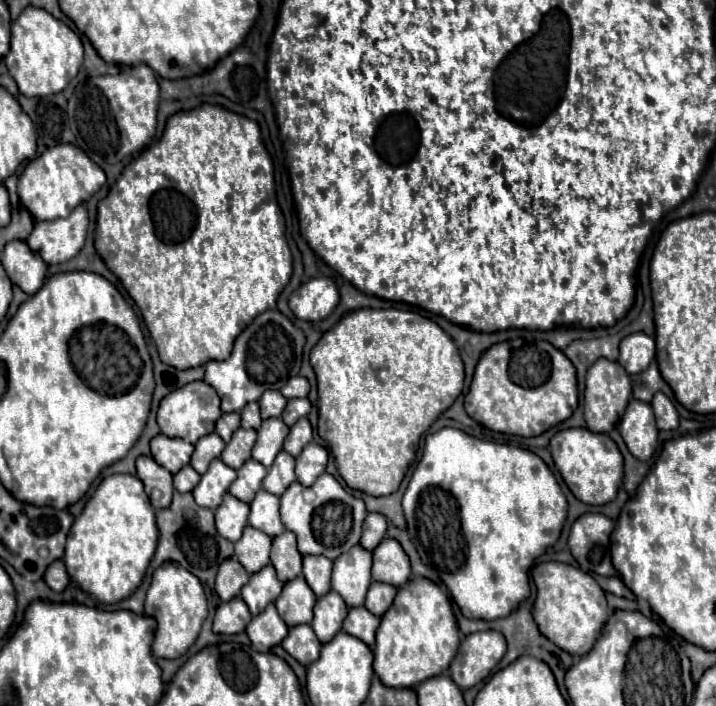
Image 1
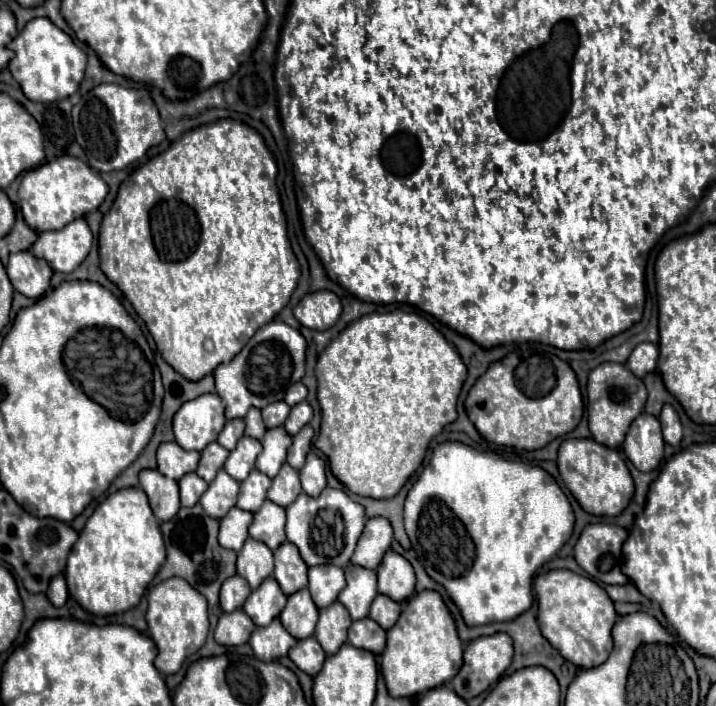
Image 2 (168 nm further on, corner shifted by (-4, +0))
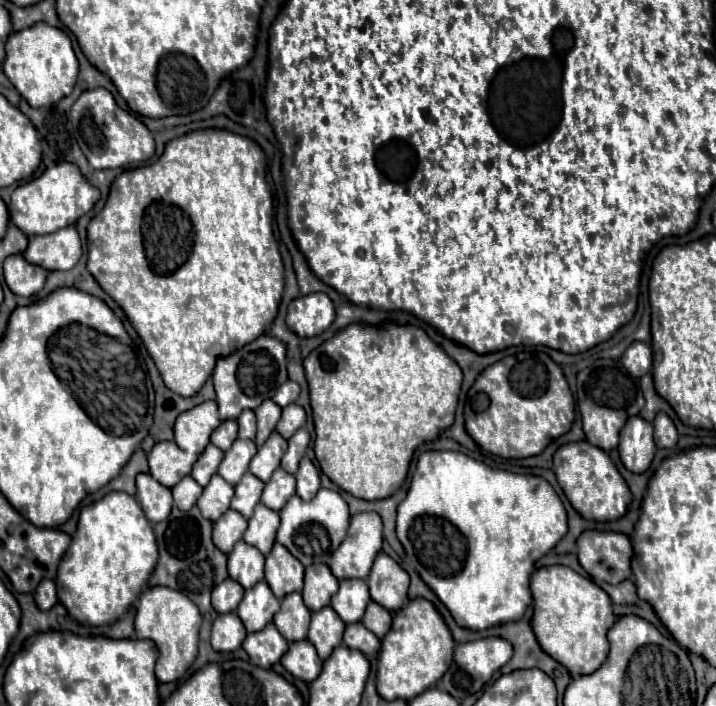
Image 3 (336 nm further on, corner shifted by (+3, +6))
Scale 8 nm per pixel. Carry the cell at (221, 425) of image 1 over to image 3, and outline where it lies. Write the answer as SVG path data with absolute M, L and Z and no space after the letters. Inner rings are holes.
M224 421L214 433L212 433L212 443L220 447L222 451L230 449L234 439L238 437L238 423L236 421Z

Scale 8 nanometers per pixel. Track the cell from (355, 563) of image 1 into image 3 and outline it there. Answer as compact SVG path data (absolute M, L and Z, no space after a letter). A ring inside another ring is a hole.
M362 579L340 581L338 593L332 597L332 609L342 617L346 625L350 625L350 621L360 621L368 603L368 583Z

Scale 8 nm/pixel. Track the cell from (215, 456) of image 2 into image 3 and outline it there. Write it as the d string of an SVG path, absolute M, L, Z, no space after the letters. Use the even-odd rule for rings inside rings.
M210 443L206 447L206 451L198 457L198 461L196 461L196 465L194 465L192 473L190 473L194 477L194 481L198 481L198 485L206 487L210 477L218 471L218 465L222 463L222 457L224 457L224 453L216 445Z

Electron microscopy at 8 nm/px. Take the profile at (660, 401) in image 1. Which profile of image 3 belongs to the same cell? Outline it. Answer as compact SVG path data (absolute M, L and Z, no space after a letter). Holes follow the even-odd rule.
M658 413L654 419L654 441L658 447L674 447L678 443L678 433L674 423L666 413Z

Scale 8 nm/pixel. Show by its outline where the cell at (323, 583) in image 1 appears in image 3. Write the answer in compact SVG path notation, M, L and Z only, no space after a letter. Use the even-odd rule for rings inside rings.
M318 563L318 565L306 567L302 597L310 611L318 611L330 605L330 597L336 591L338 591L338 579L330 573L328 565Z

